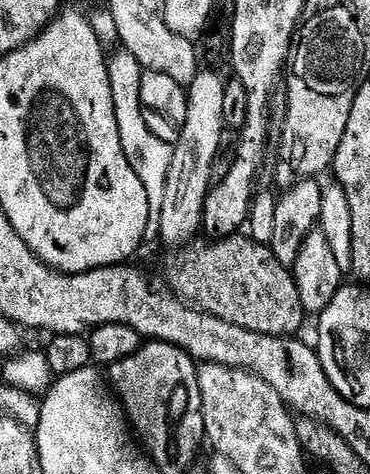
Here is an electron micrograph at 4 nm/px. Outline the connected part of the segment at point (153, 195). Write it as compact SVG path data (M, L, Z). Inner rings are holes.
M123 51L111 54L108 74L110 75L110 91L114 95L114 115L118 119L118 135L122 135L122 151L126 151L126 159L130 159L130 167L134 167L134 175L138 175L138 179L142 179L142 187L146 187L146 195L150 203L148 233L156 235L160 232L160 212L172 166L173 146L169 142L158 139L158 135L150 131L144 118L140 102L140 88L144 72L138 59L134 59L134 55Z

